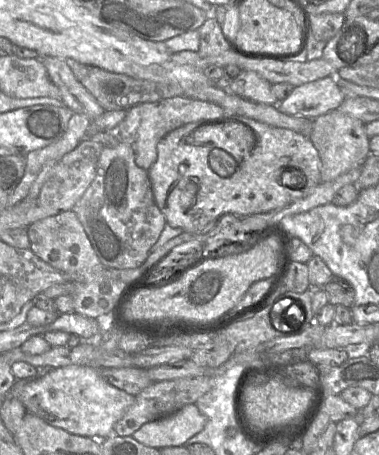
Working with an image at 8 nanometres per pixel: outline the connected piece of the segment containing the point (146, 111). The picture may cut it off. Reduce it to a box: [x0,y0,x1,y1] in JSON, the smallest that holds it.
[117,96,226,170]

